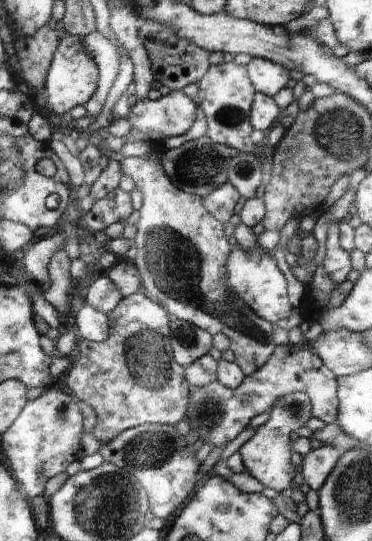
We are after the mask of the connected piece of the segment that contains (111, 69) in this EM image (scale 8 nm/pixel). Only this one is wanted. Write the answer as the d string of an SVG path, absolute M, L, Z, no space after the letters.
M94 32L85 38L85 44L91 56L98 62L101 71L101 82L98 93L88 102L90 116L98 117L104 110L106 98L110 96L122 66L122 52L120 48L102 32Z

